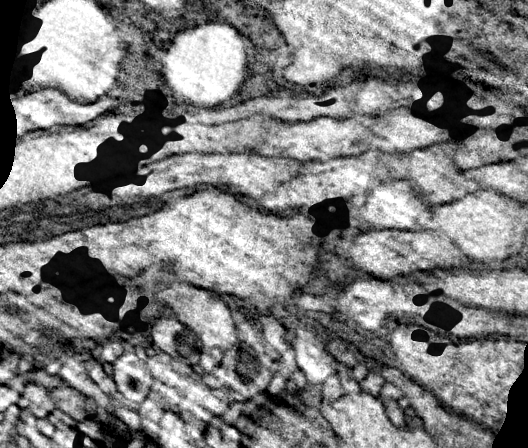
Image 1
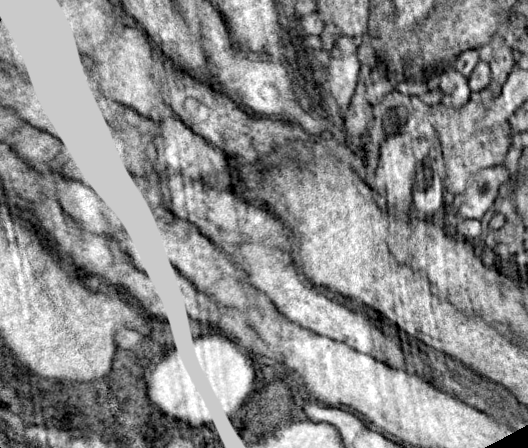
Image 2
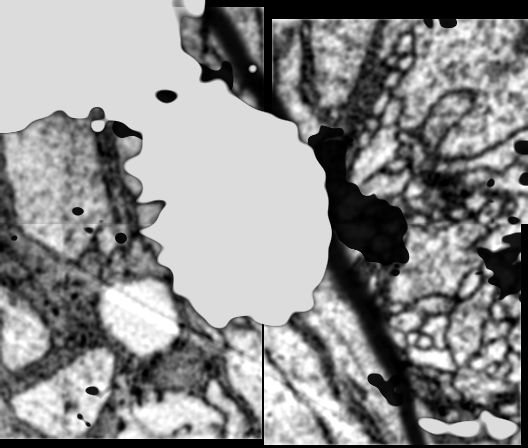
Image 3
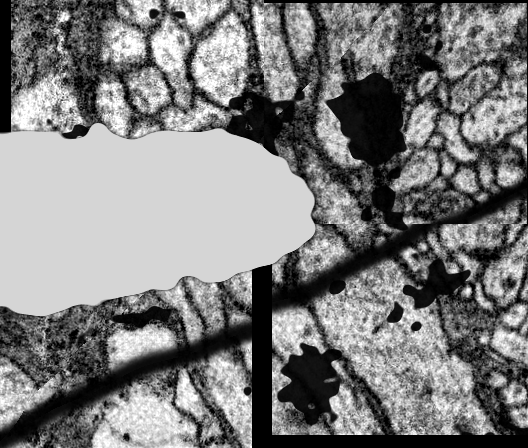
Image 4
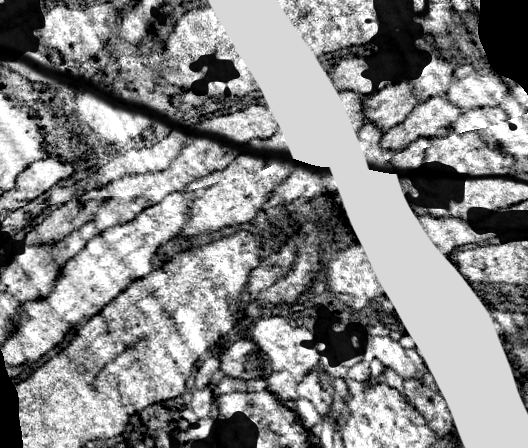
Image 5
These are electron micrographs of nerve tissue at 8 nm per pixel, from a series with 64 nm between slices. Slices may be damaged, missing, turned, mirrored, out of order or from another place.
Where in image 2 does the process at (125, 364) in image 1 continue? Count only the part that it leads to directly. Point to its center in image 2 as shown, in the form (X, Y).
(480, 195)

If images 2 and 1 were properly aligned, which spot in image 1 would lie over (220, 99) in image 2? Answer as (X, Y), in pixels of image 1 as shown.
(386, 271)

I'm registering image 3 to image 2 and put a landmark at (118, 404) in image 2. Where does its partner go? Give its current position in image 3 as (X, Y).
(65, 296)

